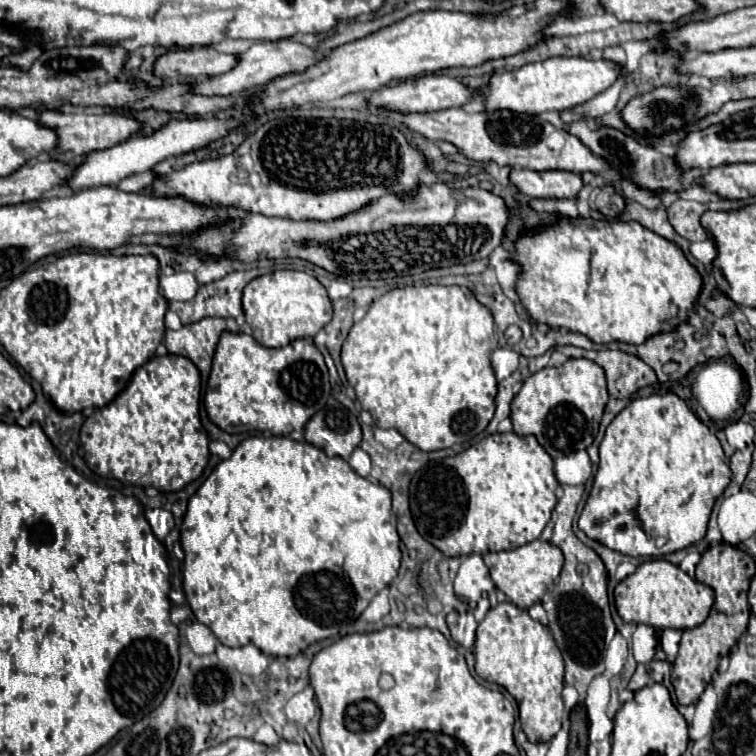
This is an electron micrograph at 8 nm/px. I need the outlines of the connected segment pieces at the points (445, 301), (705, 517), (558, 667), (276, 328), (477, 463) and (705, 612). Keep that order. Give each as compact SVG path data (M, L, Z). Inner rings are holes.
M427 284L427 286L405 286L405 288L395 288L387 294L383 294L379 300L375 300L365 318L357 324L353 324L347 340L343 342L343 352L341 352L341 362L347 374L349 384L355 388L357 400L361 402L361 408L367 410L373 418L373 424L377 428L395 428L399 430L411 444L415 444L421 450L441 450L441 448L451 448L453 444L463 444L483 432L493 418L495 412L495 394L497 394L497 380L493 374L493 368L489 364L489 356L493 348L497 346L495 342L495 322L491 312L475 298L471 290L465 286L439 286L439 284Z
M653 394L633 400L621 414L615 416L599 446L601 462L593 480L593 488L579 516L579 528L603 546L629 556L665 556L699 542L707 532L711 508L731 480L731 470L725 452L715 434L689 410L675 394Z
M511 602L491 608L477 628L475 670L487 682L503 686L519 704L519 720L529 742L549 742L561 730L563 658L547 626Z
M275 270L271 274L263 274L255 280L251 280L243 290L243 312L247 318L247 324L253 328L253 338L267 348L281 348L297 338L315 336L333 316L333 306L327 296L327 290L321 286L321 282L315 276L309 276L305 272L297 270Z
M507 432L507 434L491 434L485 436L481 442L469 446L467 450L463 450L461 454L453 456L453 458L443 458L443 460L435 460L429 462L427 466L423 466L421 470L415 472L415 476L411 478L411 514L415 520L415 526L419 530L419 534L431 542L433 546L437 546L445 556L465 556L465 554L485 554L485 552L499 552L499 550L511 550L517 546L523 546L527 542L533 542L541 536L543 528L547 526L547 522L551 520L551 512L557 504L557 496L555 490L559 486L557 478L555 478L555 470L553 470L553 460L551 456L543 450L543 446L537 442L535 436L519 436L515 432Z
M663 558L639 564L637 570L615 588L615 608L619 616L625 622L643 622L653 628L695 628L709 616L713 600L715 592L707 584L689 578L679 566Z

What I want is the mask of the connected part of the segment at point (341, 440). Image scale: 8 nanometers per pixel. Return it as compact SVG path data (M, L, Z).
M337 400L325 406L305 426L305 440L321 448L327 456L341 456L347 460L361 444L361 426L357 418Z

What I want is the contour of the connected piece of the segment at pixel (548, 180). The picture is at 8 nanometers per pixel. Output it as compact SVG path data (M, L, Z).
M515 168L509 174L511 184L517 186L517 190L529 198L553 198L553 200L567 200L577 198L577 194L583 190L583 180L575 172L565 170L525 170Z

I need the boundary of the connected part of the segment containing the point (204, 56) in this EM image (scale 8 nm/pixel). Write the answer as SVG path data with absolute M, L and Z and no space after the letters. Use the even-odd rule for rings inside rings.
M193 46L173 50L155 60L153 72L159 78L209 78L219 76L237 66L237 56L217 52L211 46Z

